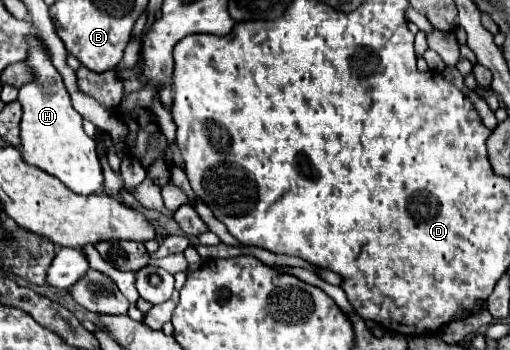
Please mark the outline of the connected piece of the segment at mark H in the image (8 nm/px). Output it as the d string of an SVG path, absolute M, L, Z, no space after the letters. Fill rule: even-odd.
M26 36L26 64L34 70L32 82L20 88L18 102L22 104L22 124L20 124L20 152L28 164L34 164L48 174L62 180L70 190L78 194L94 194L104 184L100 158L96 154L94 138L86 136L82 130L82 116L72 108L70 94L62 82L58 70L54 70L50 58L46 56L40 40L36 36Z

